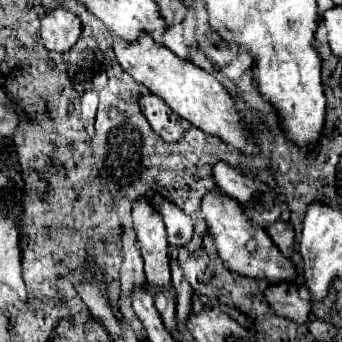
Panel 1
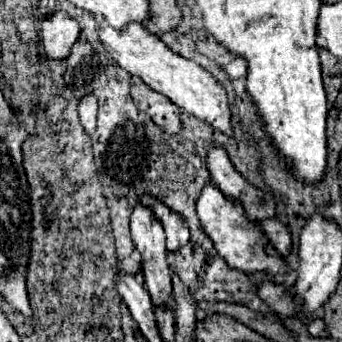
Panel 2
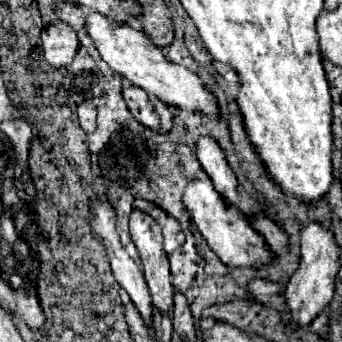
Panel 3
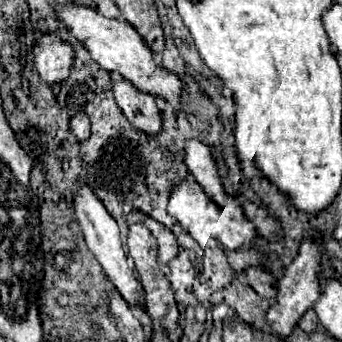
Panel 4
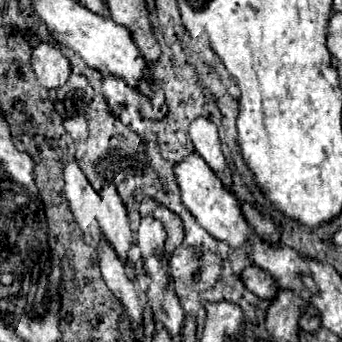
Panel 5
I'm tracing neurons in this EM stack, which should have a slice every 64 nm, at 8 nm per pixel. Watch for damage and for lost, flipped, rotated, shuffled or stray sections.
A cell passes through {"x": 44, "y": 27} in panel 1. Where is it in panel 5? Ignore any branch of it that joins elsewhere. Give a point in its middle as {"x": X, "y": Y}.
{"x": 52, "y": 67}

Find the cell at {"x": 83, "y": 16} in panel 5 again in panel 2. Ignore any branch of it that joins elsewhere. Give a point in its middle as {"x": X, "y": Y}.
{"x": 189, "y": 86}

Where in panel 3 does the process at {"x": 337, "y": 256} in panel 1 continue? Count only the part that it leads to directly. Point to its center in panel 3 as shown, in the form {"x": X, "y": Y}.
{"x": 312, "y": 289}

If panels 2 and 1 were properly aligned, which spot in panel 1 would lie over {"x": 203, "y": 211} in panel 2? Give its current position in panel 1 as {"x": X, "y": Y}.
{"x": 204, "y": 212}

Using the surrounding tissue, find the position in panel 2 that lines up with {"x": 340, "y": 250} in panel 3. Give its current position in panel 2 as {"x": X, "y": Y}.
{"x": 338, "y": 251}

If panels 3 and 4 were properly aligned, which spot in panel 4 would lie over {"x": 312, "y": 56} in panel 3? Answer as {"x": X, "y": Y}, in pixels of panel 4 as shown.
{"x": 321, "y": 42}

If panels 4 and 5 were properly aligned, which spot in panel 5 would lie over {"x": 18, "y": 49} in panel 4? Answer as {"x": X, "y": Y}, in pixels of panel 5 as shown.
{"x": 17, "y": 48}

